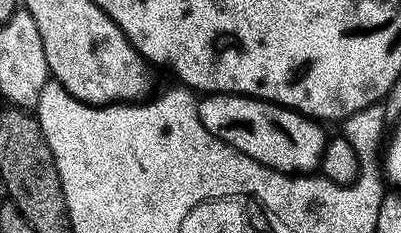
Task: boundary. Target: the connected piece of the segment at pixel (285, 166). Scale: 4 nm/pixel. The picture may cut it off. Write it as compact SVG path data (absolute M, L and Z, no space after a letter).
M208 94L199 99L198 116L205 128L216 138L230 144L238 152L250 156L261 166L281 170L284 174L300 176L305 172L315 171L324 156L326 133L324 134L323 128L325 127L317 119L307 118L296 110L289 110L287 106L265 102L263 98L249 98L247 94Z

